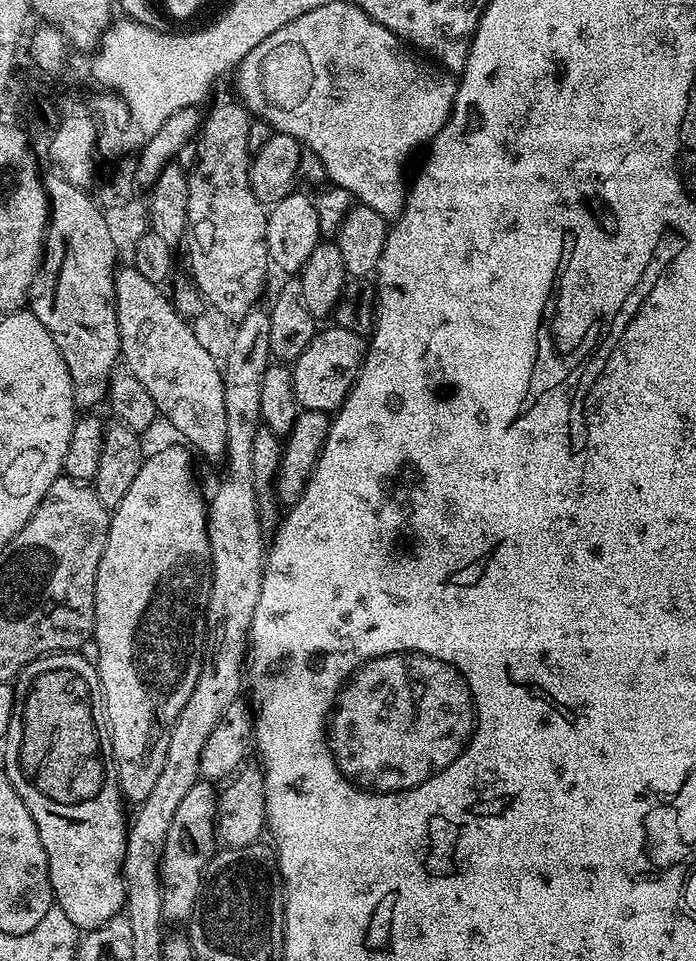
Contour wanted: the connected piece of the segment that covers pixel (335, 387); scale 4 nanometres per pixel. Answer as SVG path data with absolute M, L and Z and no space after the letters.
M321 327L306 350L291 365L294 398L301 409L309 412L335 413L360 372L360 363L364 361L366 351L365 337L354 334L345 328Z

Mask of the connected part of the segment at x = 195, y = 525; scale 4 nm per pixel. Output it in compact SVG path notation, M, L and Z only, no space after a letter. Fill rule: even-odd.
M183 443L172 444L169 448L164 448L161 452L156 452L145 459L144 464L138 470L138 475L134 478L134 483L130 485L130 491L122 498L122 502L118 502L116 508L111 509L110 519L108 521L108 537L106 538L106 550L102 550L102 562L98 562L98 578L96 579L96 631L94 637L98 644L98 664L96 670L100 674L102 682L102 690L104 691L104 705L108 711L108 729L112 731L112 753L116 759L116 769L118 770L118 778L120 779L120 791L123 792L125 801L139 802L149 799L153 795L152 792L156 788L156 783L161 783L164 775L164 763L166 762L166 754L170 746L170 734L172 733L172 724L178 718L178 714L182 714L182 706L186 706L186 702L190 702L190 694L194 694L194 686L200 677L200 669L203 668L206 659L206 633L204 631L204 606L208 602L208 591L212 589L212 555L210 554L210 540L208 539L208 509L206 507L205 497L200 497L200 492L196 489L196 480L192 477L192 456Z

